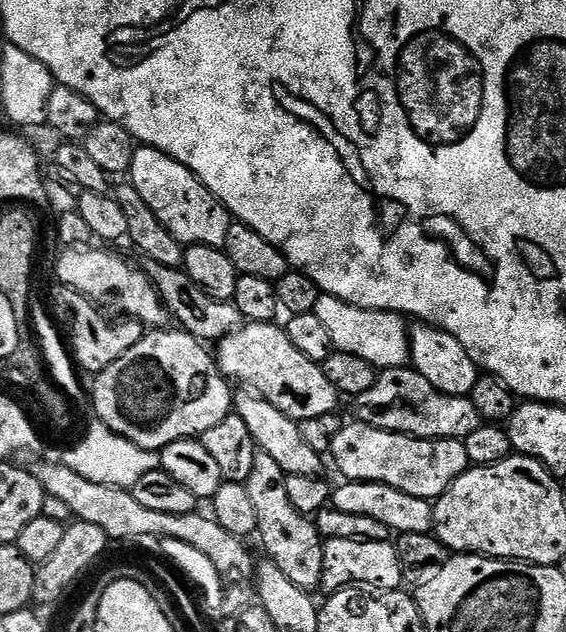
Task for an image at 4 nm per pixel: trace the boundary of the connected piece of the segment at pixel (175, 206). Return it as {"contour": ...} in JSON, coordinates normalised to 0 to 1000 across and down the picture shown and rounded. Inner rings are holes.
{"contour":[[[251,229],[239,234],[233,245],[226,286],[247,302],[254,321],[269,328],[269,340],[290,353],[293,364],[320,388],[366,388],[383,394],[398,389],[403,359],[410,353],[406,337],[332,264],[267,229]]]}

